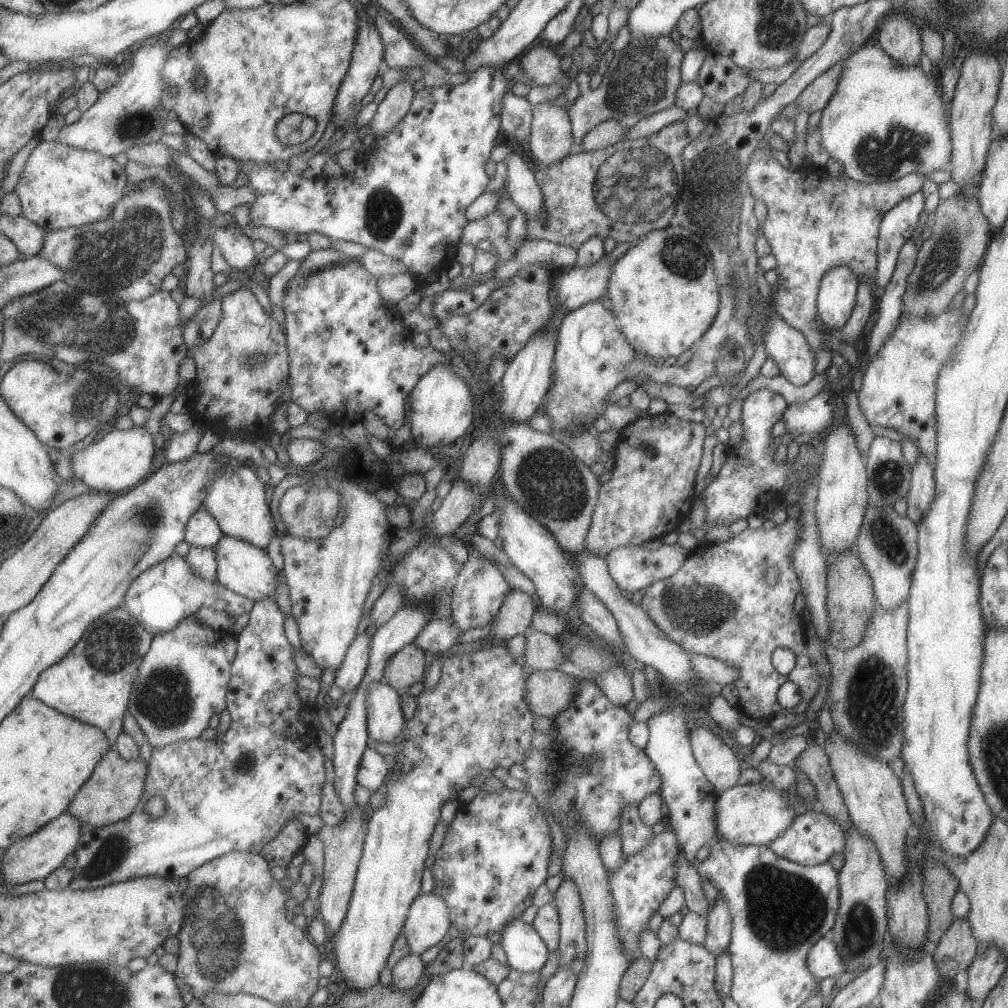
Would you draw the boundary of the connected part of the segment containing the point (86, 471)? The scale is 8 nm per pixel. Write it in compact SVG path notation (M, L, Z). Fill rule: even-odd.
M133 426L124 430L113 428L69 456L72 470L83 483L98 492L114 493L135 488L145 481L152 474L153 458L158 452L154 435L145 427Z

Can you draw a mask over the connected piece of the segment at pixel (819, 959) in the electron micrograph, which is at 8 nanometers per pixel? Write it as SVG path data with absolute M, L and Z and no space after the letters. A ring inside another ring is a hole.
M829 935L821 937L810 949L806 958L808 971L819 982L827 976L837 978L846 970L837 945Z

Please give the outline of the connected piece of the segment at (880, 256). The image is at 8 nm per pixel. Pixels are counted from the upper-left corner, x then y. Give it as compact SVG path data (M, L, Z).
M917 191L882 216L876 240L876 264L881 264L881 268L895 268L899 247L907 242L915 230L923 207L923 195Z

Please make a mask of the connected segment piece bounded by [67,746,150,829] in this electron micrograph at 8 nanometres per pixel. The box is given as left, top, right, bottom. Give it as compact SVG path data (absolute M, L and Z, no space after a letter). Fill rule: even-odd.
M111 746L111 750L103 757L103 760L94 770L92 777L71 801L69 811L78 817L83 828L99 828L110 825L126 818L135 812L146 792L146 778L150 766L140 758L128 761L121 756L121 753Z

